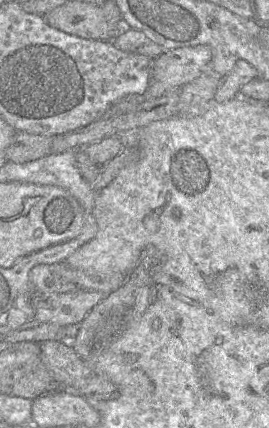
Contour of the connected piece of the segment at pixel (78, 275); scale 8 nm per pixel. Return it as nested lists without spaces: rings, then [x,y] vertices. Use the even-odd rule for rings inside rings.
[[[66,261],[58,264],[36,265],[31,269],[29,277],[34,291],[31,296],[34,320],[42,322],[64,326],[75,325],[80,323],[99,301],[108,296],[100,290],[98,278],[71,267]]]

